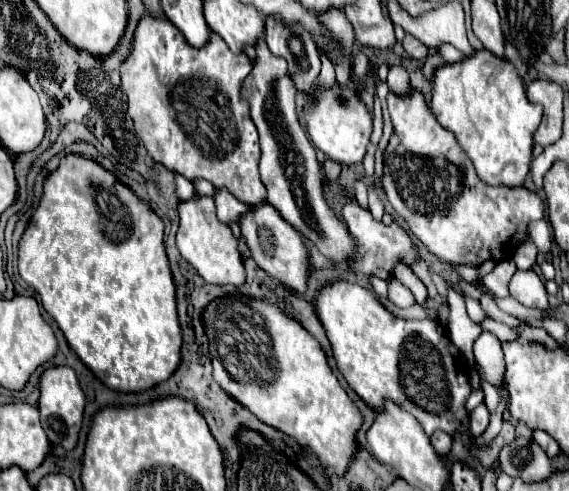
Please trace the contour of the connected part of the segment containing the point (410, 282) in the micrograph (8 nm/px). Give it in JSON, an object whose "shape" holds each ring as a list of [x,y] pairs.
{"shape":[[[398,265],[396,269],[394,269],[394,275],[412,291],[412,295],[414,295],[414,299],[416,299],[416,303],[418,305],[424,305],[424,301],[426,301],[426,297],[428,297],[428,293],[426,293],[426,287],[424,287],[424,283],[412,273],[412,269],[410,267],[406,267],[406,265]]]}

